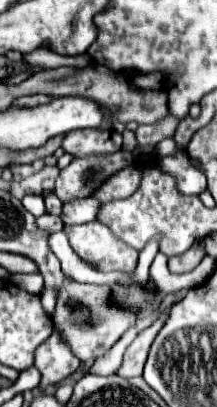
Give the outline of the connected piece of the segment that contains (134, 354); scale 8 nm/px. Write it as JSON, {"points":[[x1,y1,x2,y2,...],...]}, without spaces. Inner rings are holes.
{"points":[[168,309,150,327,146,327,142,333,138,333,138,337,128,345,128,349,124,353,124,363,118,369,118,375,120,377,130,379,130,377,142,375,142,369,144,369,144,363,146,363,146,357,148,357,148,351,150,351,150,345,154,343,158,331,164,327,166,319,168,319]]}

